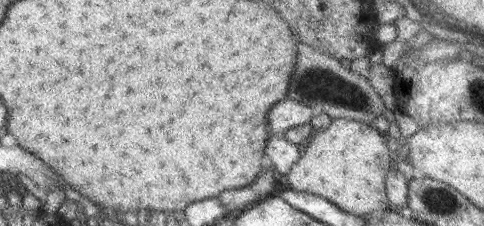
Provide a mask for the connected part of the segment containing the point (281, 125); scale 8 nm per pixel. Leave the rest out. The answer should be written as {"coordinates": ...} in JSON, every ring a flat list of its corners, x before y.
{"coordinates":[[285,98,277,103,267,115,269,121,268,131,273,135,279,131,285,131,303,124,309,124,311,118,315,117,316,109,314,106,305,105,300,101]]}

